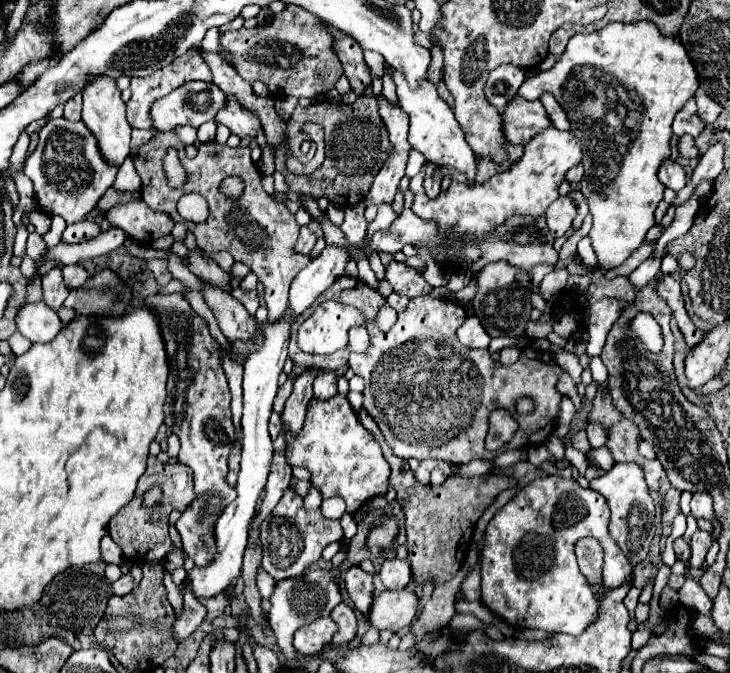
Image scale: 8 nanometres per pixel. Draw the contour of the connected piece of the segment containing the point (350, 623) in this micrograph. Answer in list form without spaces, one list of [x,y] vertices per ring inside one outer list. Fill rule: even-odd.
[[[347,603],[337,605],[337,609],[333,609],[333,613],[331,613],[331,619],[339,627],[339,631],[333,637],[335,645],[349,643],[351,639],[355,639],[355,635],[357,635],[357,621],[355,621],[355,611],[351,609],[351,605],[347,605]]]

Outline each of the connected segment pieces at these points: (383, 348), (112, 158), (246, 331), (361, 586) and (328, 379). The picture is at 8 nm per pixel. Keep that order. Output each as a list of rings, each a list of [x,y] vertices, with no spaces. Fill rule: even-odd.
[[[417,297],[409,301],[407,309],[399,313],[397,323],[391,331],[383,333],[377,329],[373,321],[367,321],[361,311],[355,307],[349,307],[345,303],[337,301],[325,301],[321,303],[313,315],[299,327],[299,347],[305,353],[333,353],[337,349],[347,347],[349,343],[349,329],[365,325],[371,337],[371,345],[365,353],[351,353],[349,367],[355,375],[365,379],[365,393],[363,393],[363,407],[369,411],[369,415],[377,421],[377,425],[383,431],[385,441],[391,445],[393,453],[397,457],[407,459],[443,459],[453,465],[463,465],[473,459],[495,459],[505,449],[519,449],[527,445],[539,445],[545,443],[547,437],[555,429],[555,419],[559,415],[561,405],[561,393],[557,391],[557,381],[563,373],[563,369],[555,363],[553,355],[547,351],[539,351],[533,347],[523,347],[517,363],[511,367],[501,365],[499,361],[493,361],[489,351],[485,349],[467,349],[457,339],[457,329],[467,319],[467,313],[463,305],[455,303],[453,299],[433,299],[433,297]],[[519,397],[531,397],[533,399],[533,411],[527,415],[521,415],[515,411],[515,403]],[[493,409],[507,409],[513,413],[515,421],[519,423],[519,429],[515,431],[513,439],[501,447],[495,453],[485,451],[483,441],[489,427],[489,415]]]
[[[97,77],[97,81],[93,81],[93,85],[89,85],[89,89],[85,89],[81,121],[95,135],[103,159],[109,161],[109,165],[121,167],[121,163],[129,157],[131,127],[129,127],[129,123],[125,119],[125,103],[121,101],[121,91],[115,87],[115,79]]]
[[[205,285],[205,303],[215,313],[223,335],[229,341],[257,341],[257,321],[247,309],[231,297],[231,293],[221,293],[221,289],[209,289]]]
[[[351,567],[345,575],[345,587],[353,599],[355,609],[367,617],[373,603],[373,575],[361,571],[359,567]]]
[[[319,371],[313,383],[313,393],[317,399],[329,399],[337,393],[337,375],[333,371]]]

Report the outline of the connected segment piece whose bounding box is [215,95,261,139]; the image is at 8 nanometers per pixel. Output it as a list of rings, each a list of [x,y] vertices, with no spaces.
[[[227,95],[225,107],[217,113],[215,121],[227,125],[229,131],[239,137],[251,137],[251,139],[255,139],[255,133],[261,127],[259,119],[249,109],[245,109],[233,95]]]

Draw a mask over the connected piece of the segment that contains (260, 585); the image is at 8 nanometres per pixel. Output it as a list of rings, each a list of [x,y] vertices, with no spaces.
[[[257,569],[257,589],[259,589],[259,593],[261,593],[261,597],[263,599],[269,599],[271,597],[271,593],[273,593],[273,577],[265,571],[265,569]]]

